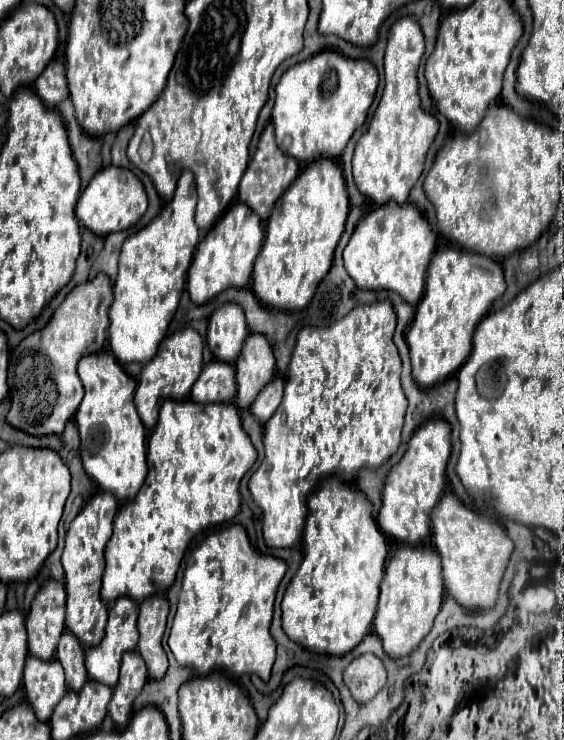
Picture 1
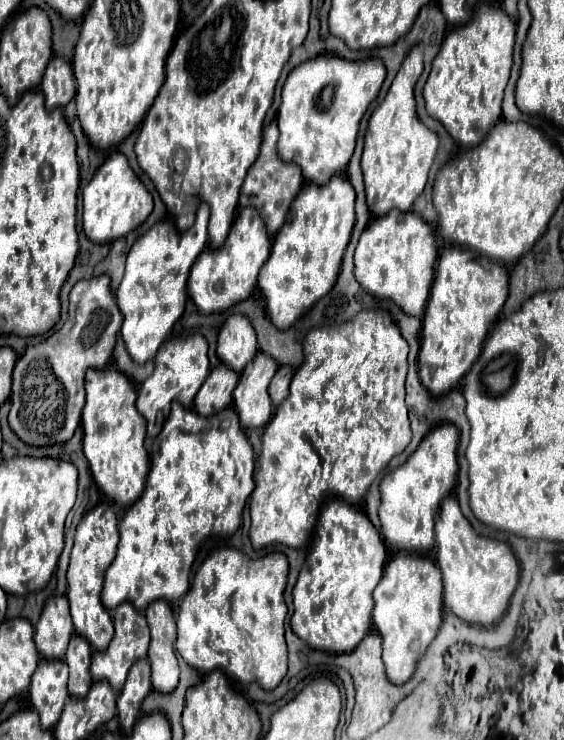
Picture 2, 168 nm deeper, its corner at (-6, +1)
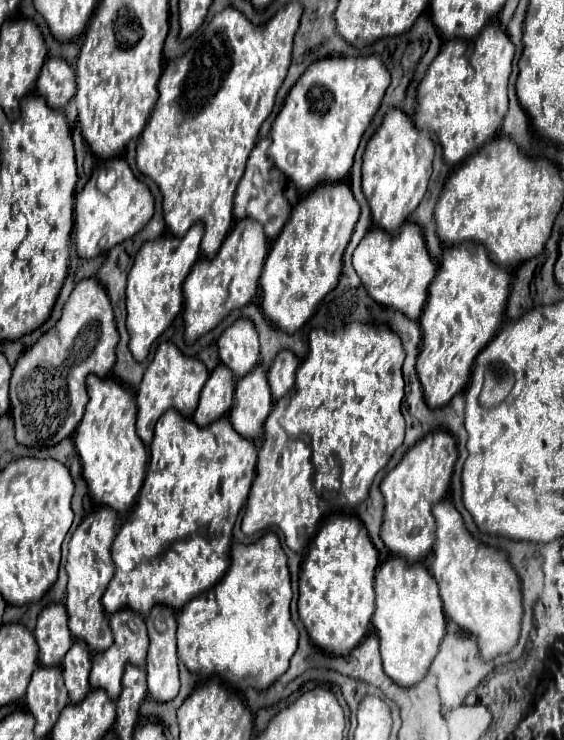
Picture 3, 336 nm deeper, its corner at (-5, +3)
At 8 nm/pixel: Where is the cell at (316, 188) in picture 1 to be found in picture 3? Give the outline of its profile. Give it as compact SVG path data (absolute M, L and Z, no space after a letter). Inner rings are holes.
M320 183L316 185L304 199L298 201L298 205L292 209L288 223L282 227L278 239L274 241L270 255L264 263L260 287L262 287L262 309L264 315L282 331L296 333L316 311L316 305L336 287L340 271L342 271L342 255L350 241L350 235L354 231L356 219L360 215L360 207L348 187L348 183Z

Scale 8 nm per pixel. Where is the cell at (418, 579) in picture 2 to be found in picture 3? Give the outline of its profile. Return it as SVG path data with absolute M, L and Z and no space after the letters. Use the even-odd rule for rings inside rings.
M392 557L378 567L374 589L376 611L372 617L372 625L380 639L384 673L394 683L410 687L426 675L446 633L446 617L436 581L422 563L408 563L402 557Z

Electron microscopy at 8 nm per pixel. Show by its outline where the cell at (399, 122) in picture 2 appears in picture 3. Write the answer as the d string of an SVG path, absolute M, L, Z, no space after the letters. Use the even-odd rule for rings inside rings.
M392 107L368 141L362 163L362 191L380 229L394 231L418 207L432 175L432 157L432 133L414 127L414 121L400 107Z

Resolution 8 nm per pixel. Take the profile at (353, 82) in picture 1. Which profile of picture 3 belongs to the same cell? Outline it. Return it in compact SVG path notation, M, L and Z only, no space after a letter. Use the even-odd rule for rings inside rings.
M378 55L370 57L326 57L314 61L302 77L296 81L296 85L290 89L282 111L278 113L274 125L272 125L272 145L268 153L272 155L272 161L284 175L288 175L300 193L312 191L316 183L320 181L340 181L350 173L350 167L354 163L354 153L358 149L358 143L370 125L386 87L390 85L388 71Z

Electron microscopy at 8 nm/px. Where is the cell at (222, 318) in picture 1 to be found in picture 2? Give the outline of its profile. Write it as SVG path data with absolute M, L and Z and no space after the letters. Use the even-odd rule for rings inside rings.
M231 315L219 331L217 355L233 371L241 373L249 361L257 355L257 337L253 325L243 315Z

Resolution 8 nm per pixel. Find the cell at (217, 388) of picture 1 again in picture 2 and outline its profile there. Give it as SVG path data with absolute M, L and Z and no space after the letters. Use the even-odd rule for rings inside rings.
M217 365L215 369L211 369L207 381L195 395L195 411L203 417L209 417L229 407L233 401L233 389L237 387L237 381L239 375L227 365Z

